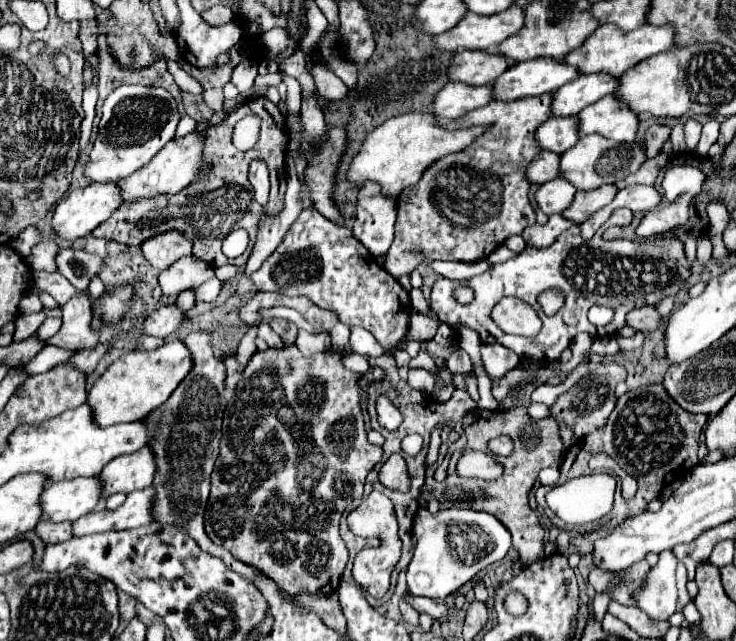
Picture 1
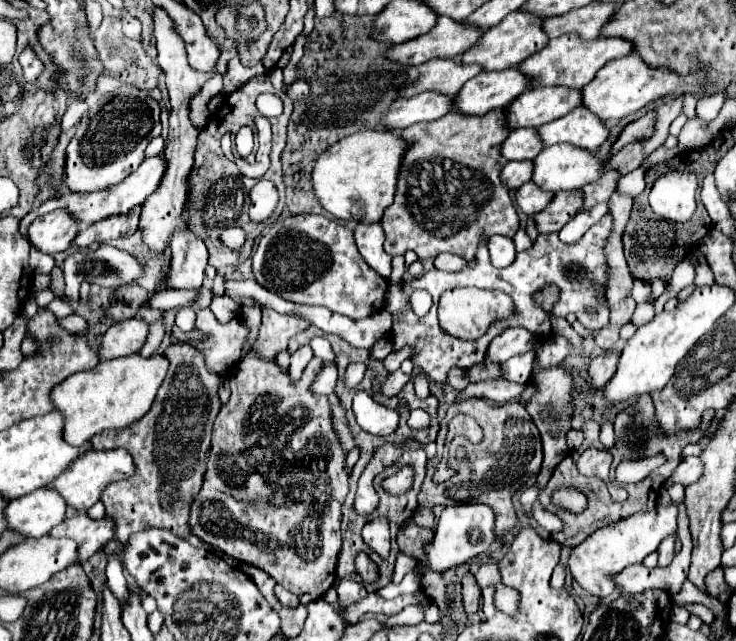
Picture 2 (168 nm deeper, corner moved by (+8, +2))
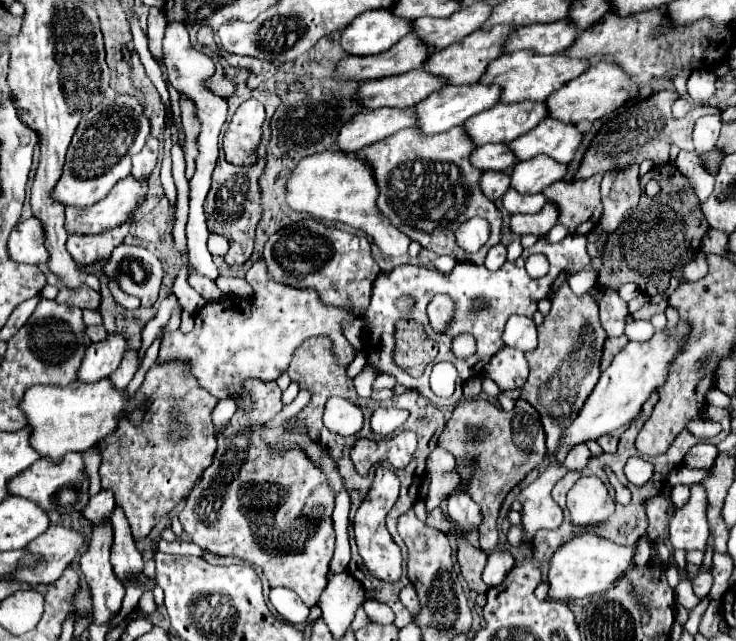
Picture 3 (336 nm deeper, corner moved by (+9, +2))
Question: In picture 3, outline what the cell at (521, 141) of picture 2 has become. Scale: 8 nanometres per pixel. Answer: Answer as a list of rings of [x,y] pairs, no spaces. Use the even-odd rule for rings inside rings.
[[[491,143],[477,147],[471,153],[471,163],[481,171],[507,171],[515,165],[515,159],[505,143]]]

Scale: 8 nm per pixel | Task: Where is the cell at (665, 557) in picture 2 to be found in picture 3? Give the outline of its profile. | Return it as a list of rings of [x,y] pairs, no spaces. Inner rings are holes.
[[[701,485],[691,487],[691,499],[687,505],[675,511],[671,521],[671,549],[701,549],[709,537],[709,525],[705,519],[705,491]]]

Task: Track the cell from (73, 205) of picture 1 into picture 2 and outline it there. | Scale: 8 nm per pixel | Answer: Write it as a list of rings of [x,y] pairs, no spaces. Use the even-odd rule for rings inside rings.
[[[52,211],[38,217],[28,227],[28,241],[42,253],[56,255],[66,251],[78,233],[78,223],[66,211]]]

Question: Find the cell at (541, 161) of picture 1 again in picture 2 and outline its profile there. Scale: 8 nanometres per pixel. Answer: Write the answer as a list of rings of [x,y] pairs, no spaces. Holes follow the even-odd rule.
[[[510,161],[502,167],[500,179],[510,191],[514,191],[522,183],[530,181],[530,167],[532,167],[532,161]]]

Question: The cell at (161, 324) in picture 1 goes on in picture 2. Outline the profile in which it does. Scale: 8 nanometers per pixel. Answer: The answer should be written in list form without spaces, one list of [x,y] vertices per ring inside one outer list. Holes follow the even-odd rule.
[[[134,317],[128,321],[120,321],[102,335],[98,357],[108,361],[134,355],[146,341],[146,335],[148,335],[148,323],[144,319]]]

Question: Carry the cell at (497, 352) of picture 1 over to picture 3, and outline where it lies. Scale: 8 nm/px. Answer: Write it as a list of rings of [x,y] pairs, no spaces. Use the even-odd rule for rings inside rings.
[[[511,315],[505,333],[503,333],[505,347],[517,347],[519,351],[533,351],[537,347],[537,325],[529,317]]]

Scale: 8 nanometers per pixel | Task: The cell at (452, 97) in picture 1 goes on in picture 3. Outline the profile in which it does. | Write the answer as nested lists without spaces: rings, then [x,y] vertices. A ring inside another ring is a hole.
[[[381,107],[377,111],[363,111],[341,127],[337,147],[345,153],[355,153],[405,127],[413,127],[413,107]]]

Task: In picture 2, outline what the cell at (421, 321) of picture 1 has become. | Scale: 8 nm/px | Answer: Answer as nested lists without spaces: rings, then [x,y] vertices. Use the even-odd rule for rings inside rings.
[[[382,339],[382,341],[374,343],[374,347],[370,349],[372,359],[384,359],[388,353],[390,353],[390,341],[388,339]]]

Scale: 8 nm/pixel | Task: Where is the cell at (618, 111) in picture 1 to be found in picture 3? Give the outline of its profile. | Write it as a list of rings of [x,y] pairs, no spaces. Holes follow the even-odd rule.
[[[543,119],[533,131],[521,135],[509,143],[509,149],[519,161],[535,155],[549,155],[559,163],[569,163],[583,141],[583,133],[569,123],[557,123],[555,119]]]

